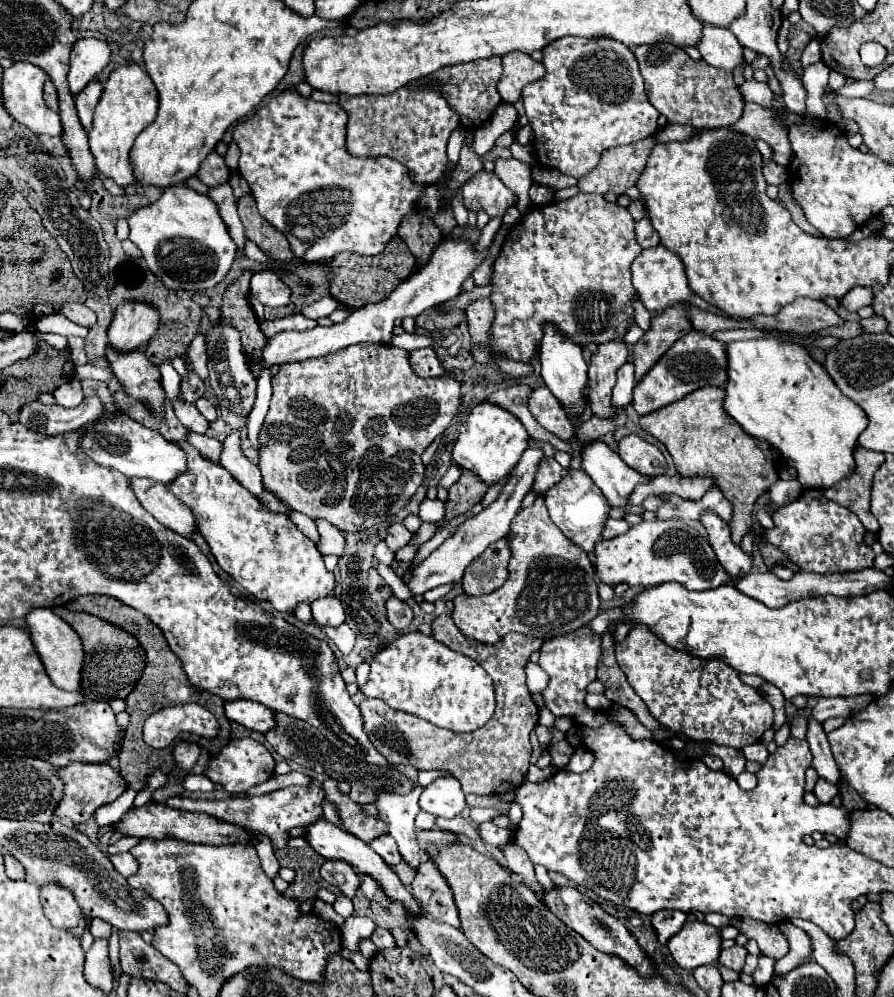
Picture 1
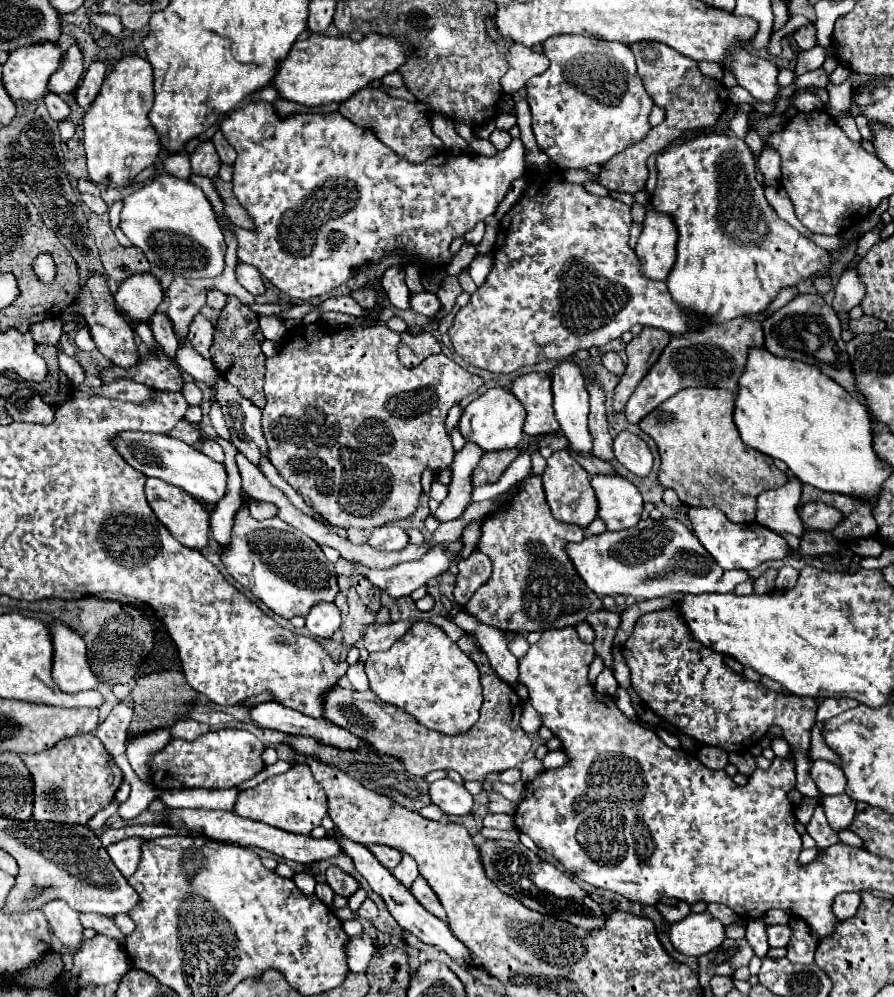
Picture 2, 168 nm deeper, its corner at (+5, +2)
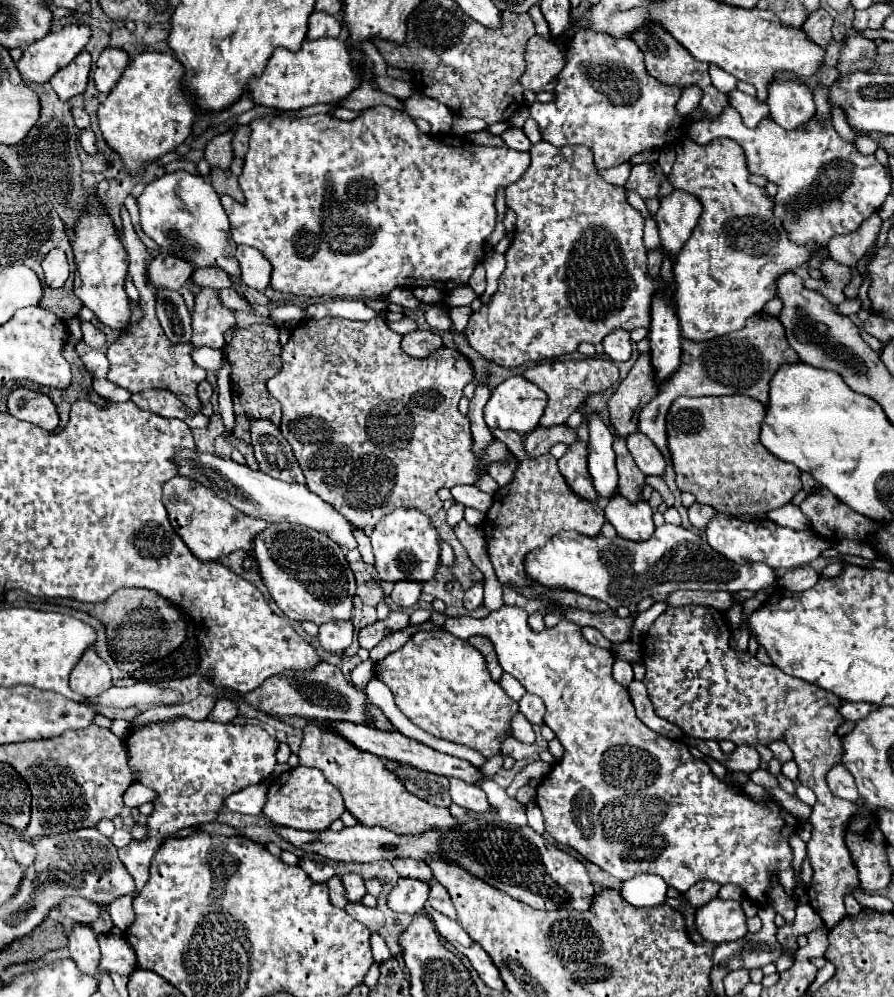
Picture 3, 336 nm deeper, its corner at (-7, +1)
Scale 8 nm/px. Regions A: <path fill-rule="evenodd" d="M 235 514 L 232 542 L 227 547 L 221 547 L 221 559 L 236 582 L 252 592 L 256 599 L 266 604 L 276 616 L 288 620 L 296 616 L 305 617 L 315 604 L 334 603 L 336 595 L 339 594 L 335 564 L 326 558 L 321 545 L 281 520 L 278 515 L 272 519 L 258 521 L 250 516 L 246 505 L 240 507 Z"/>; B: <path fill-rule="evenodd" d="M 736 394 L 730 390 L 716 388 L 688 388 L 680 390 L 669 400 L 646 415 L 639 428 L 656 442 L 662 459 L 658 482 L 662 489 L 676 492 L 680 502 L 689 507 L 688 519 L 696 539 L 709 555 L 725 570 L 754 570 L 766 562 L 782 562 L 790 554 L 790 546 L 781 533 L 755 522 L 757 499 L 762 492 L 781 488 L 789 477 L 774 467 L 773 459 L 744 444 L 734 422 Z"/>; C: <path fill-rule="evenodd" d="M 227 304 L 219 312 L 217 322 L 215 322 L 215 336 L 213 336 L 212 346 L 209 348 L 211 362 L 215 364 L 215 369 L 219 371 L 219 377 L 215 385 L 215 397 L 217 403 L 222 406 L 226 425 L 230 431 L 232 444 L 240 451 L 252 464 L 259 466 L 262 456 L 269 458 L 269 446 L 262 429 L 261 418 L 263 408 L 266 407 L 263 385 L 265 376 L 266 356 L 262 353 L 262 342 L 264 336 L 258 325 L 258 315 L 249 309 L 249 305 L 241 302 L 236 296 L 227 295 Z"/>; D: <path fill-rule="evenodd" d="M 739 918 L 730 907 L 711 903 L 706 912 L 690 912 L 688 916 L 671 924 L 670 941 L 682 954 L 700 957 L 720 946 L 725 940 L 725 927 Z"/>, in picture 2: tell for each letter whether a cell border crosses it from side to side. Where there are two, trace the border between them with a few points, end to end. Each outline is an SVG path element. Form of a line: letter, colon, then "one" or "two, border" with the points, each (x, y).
A: one
B: two, border (689, 507), (715, 506), (736, 522), (754, 521)
C: two, border (219, 374), (238, 392), (262, 410)
D: two, border (706, 911), (716, 917), (725, 926)

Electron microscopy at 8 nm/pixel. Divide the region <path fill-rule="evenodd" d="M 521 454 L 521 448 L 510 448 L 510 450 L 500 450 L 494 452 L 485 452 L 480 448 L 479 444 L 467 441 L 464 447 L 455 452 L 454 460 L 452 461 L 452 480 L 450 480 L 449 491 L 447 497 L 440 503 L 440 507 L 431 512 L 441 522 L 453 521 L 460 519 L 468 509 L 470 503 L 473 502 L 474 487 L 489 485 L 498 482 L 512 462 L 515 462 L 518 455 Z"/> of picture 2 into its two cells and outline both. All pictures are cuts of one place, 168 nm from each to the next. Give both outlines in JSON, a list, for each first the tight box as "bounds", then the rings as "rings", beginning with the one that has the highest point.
[{"bounds":[431,441,485,522],"rings":[[[467,441],[459,452],[455,452],[448,495],[431,515],[439,518],[441,522],[460,519],[464,515],[473,502],[473,473],[484,453],[485,450],[479,444],[471,441]]]},{"bounds":[473,448,521,486],"rings":[[[510,448],[510,450],[500,450],[485,452],[473,473],[473,486],[489,485],[498,482],[512,462],[515,462],[521,448]]]}]

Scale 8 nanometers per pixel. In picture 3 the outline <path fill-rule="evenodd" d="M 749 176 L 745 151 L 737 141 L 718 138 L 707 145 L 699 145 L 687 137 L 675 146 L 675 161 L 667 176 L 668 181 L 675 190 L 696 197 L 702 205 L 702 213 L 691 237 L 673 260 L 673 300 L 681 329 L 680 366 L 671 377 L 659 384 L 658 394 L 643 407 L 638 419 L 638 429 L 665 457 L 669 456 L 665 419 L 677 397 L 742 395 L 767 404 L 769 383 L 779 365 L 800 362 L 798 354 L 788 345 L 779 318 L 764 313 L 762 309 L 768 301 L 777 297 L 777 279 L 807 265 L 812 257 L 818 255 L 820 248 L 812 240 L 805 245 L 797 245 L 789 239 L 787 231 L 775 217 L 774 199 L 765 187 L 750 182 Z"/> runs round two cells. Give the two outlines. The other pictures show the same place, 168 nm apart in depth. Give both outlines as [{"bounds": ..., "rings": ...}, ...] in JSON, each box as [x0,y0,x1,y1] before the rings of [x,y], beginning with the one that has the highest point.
[{"bounds":[667,137,820,342],"rings":[[[687,137],[675,146],[675,161],[671,173],[667,176],[668,181],[675,190],[688,192],[689,195],[696,197],[702,205],[702,213],[698,224],[696,224],[691,237],[689,237],[680,253],[676,256],[676,260],[673,260],[674,266],[672,269],[675,279],[675,290],[673,292],[675,315],[679,320],[681,336],[686,337],[688,340],[697,342],[708,341],[724,336],[727,333],[733,333],[733,331],[743,329],[747,319],[757,315],[757,313],[761,313],[766,303],[777,297],[777,279],[782,277],[785,273],[796,271],[796,269],[802,267],[802,265],[807,265],[808,261],[810,261],[812,257],[818,255],[818,251],[820,251],[820,248],[814,244],[812,240],[807,241],[805,245],[797,245],[789,239],[787,231],[784,230],[780,220],[777,220],[775,217],[774,199],[768,195],[765,187],[750,182],[749,176],[751,176],[751,174],[748,169],[748,161],[745,156],[745,151],[737,141],[728,138],[718,138],[713,139],[713,141],[710,141],[707,145],[699,145]]]},{"bounds":[638,313,800,457],"rings":[[[757,313],[747,319],[745,327],[708,341],[692,341],[681,336],[680,366],[671,377],[658,386],[658,394],[641,410],[638,429],[644,433],[666,457],[669,456],[666,434],[666,415],[677,397],[742,395],[768,403],[769,383],[779,365],[799,363],[800,358],[788,345],[785,329],[779,318]]]}]

